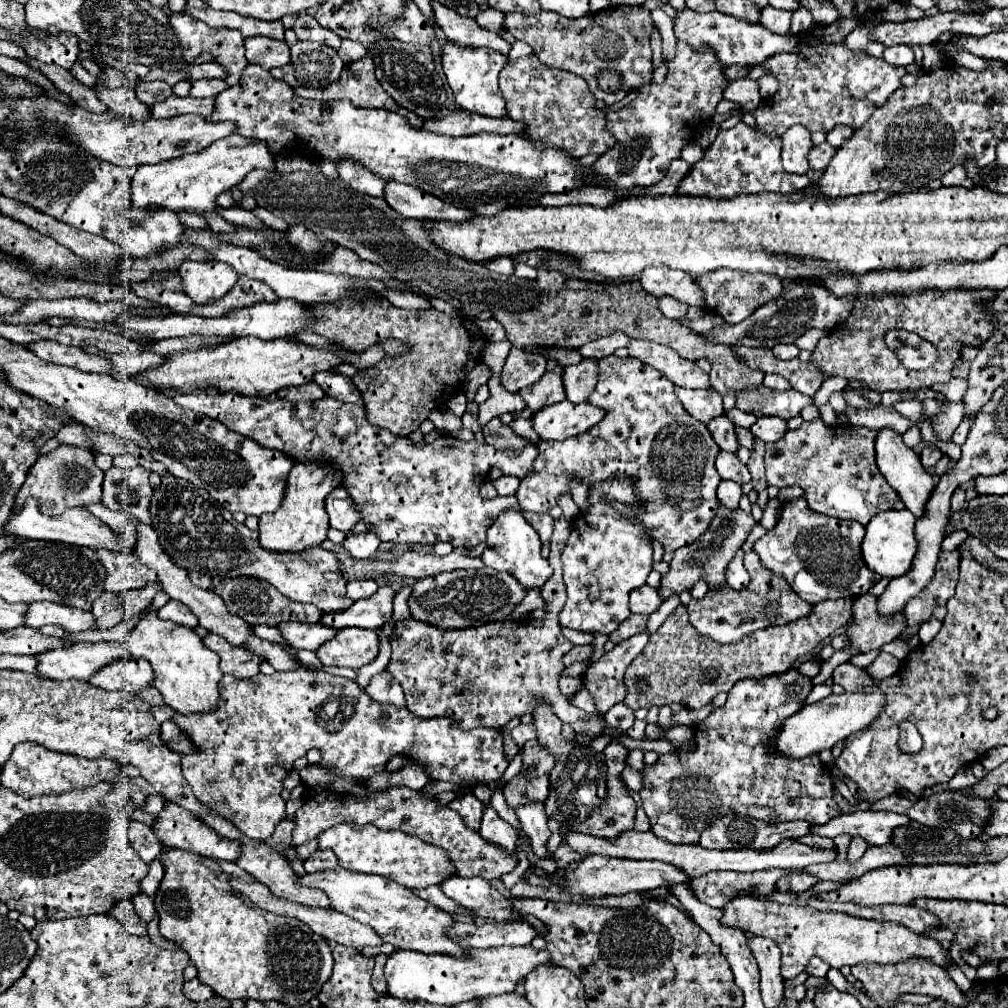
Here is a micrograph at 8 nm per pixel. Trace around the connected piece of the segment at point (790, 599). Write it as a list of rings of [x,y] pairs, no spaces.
[[[753,551],[745,553],[745,567],[751,575],[751,581],[745,589],[733,591],[731,587],[723,587],[719,591],[709,591],[707,597],[701,601],[689,601],[689,621],[703,637],[709,637],[717,643],[735,643],[759,629],[767,629],[771,625],[785,625],[811,613],[811,605],[803,603],[803,599],[799,599],[791,591],[783,577],[767,571]]]

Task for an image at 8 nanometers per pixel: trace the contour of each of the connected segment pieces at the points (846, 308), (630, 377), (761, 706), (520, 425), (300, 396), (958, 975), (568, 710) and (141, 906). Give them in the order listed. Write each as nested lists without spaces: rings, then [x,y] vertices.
[[[789,283],[779,299],[759,307],[753,315],[743,319],[737,325],[723,323],[709,333],[703,333],[709,341],[723,343],[723,345],[745,345],[745,347],[775,347],[777,343],[793,343],[801,337],[807,329],[833,329],[835,325],[843,323],[853,309],[855,297],[835,297],[825,287],[817,287],[811,283]]]
[[[609,355],[599,359],[597,385],[587,401],[595,407],[603,407],[607,415],[599,421],[599,425],[591,427],[591,431],[585,431],[583,435],[577,435],[575,439],[565,439],[563,443],[541,441],[537,445],[539,455],[535,457],[531,471],[521,481],[521,487],[515,495],[521,511],[547,513],[549,509],[557,507],[559,495],[571,493],[571,485],[575,481],[583,485],[595,485],[617,479],[617,475],[623,473],[627,475],[627,479],[631,479],[631,483],[635,483],[637,503],[641,503],[639,511],[635,507],[625,507],[623,503],[617,503],[615,509],[623,517],[641,523],[649,537],[659,541],[665,551],[675,551],[683,545],[693,543],[709,527],[709,521],[719,505],[717,485],[721,479],[715,469],[715,457],[719,453],[719,447],[713,441],[711,433],[705,429],[705,423],[687,415],[687,411],[673,393],[673,383],[663,373],[633,357],[619,359],[615,355]]]
[[[789,669],[781,675],[769,675],[763,679],[741,679],[729,691],[729,697],[723,707],[715,709],[707,719],[693,727],[695,731],[695,749],[677,753],[659,755],[655,765],[645,765],[643,789],[639,791],[643,809],[651,821],[651,831],[669,841],[669,843],[699,843],[699,835],[715,819],[723,815],[737,813],[753,817],[765,823],[797,821],[803,819],[813,825],[829,823],[833,817],[841,815],[839,805],[833,799],[831,769],[819,761],[819,755],[809,755],[799,761],[785,759],[773,753],[767,747],[767,741],[775,737],[775,731],[781,727],[783,719],[801,709],[801,701],[811,693],[811,679],[799,675],[795,669]]]
[[[515,417],[515,419],[509,423],[509,427],[511,427],[511,429],[513,429],[517,435],[527,437],[527,439],[531,439],[533,443],[539,443],[539,435],[533,431],[533,427],[531,427],[531,419]]]
[[[307,383],[307,387],[289,387],[287,395],[283,391],[277,393],[279,399],[289,399],[289,401],[315,401],[321,399],[325,393],[317,383]]]
[[[949,967],[949,969],[947,969],[947,973],[949,973],[949,977],[951,977],[959,987],[961,987],[961,991],[965,991],[965,993],[967,993],[967,991],[971,989],[971,985],[973,985],[973,983],[963,975],[963,971],[961,971],[959,967]]]
[[[559,517],[555,521],[551,553],[547,559],[553,567],[553,575],[541,589],[547,603],[545,619],[523,619],[519,623],[497,621],[457,631],[443,631],[411,617],[393,625],[389,637],[393,653],[387,673],[401,683],[411,713],[421,719],[449,717],[465,729],[501,729],[513,717],[533,715],[539,703],[551,703],[551,711],[555,711],[555,715],[563,723],[569,723],[577,733],[593,737],[603,735],[607,723],[601,717],[593,717],[567,703],[567,697],[563,697],[557,687],[559,675],[565,669],[561,657],[573,647],[573,643],[561,635],[557,617],[565,605],[563,565],[559,555],[569,535],[571,523],[565,517]]]
[[[139,893],[139,895],[133,895],[131,897],[133,905],[135,905],[135,911],[137,915],[141,917],[143,923],[149,923],[153,917],[155,917],[155,907],[153,907],[153,899],[145,893]]]

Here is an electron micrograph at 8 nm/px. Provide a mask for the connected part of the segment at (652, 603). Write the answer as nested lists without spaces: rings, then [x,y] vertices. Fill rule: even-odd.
[[[643,585],[639,587],[637,591],[631,591],[629,595],[629,607],[631,607],[631,613],[639,613],[639,615],[651,615],[653,611],[659,609],[661,605],[661,597],[657,595],[657,589],[649,587],[649,585]]]

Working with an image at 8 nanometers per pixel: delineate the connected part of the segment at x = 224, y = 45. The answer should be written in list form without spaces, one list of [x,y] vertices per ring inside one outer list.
[[[171,13],[169,15],[169,21],[175,29],[175,35],[183,47],[183,59],[187,63],[193,63],[201,53],[211,53],[213,55],[213,61],[219,63],[221,67],[225,67],[227,71],[227,77],[225,81],[229,85],[235,85],[239,83],[241,79],[241,73],[243,69],[247,67],[247,59],[245,59],[245,49],[243,49],[243,35],[239,35],[239,31],[231,31],[231,29],[211,29],[207,25],[203,25],[199,19],[187,15],[187,13]]]

